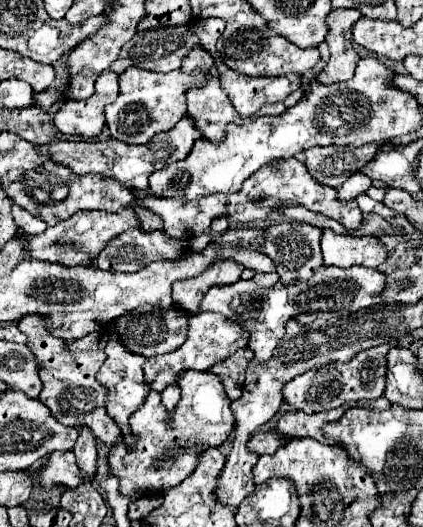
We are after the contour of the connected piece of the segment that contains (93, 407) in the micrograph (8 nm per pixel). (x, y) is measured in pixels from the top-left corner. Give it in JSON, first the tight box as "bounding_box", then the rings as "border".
{"bounding_box":[17,317,121,445],"border":[[[23,317],[17,327],[27,335],[27,345],[35,353],[37,361],[43,365],[41,367],[41,381],[43,381],[43,391],[39,395],[39,401],[49,407],[53,417],[63,423],[63,425],[87,425],[97,439],[101,439],[107,445],[119,443],[121,429],[115,425],[115,421],[107,415],[105,411],[105,399],[107,399],[107,389],[97,383],[95,373],[107,359],[105,355],[105,345],[107,345],[107,335],[101,331],[93,331],[87,335],[87,339],[77,339],[77,341],[61,341],[57,337],[51,337],[45,329],[45,319],[43,317]]]}

